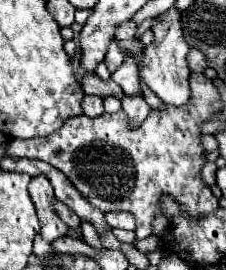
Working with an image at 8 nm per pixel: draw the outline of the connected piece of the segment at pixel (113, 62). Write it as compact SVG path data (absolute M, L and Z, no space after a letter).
M112 40L112 44L110 44L110 48L108 48L108 54L106 54L106 58L104 58L104 62L106 62L106 66L108 66L108 70L110 72L114 72L120 64L122 64L122 52L120 52L120 48L118 48L118 44Z

